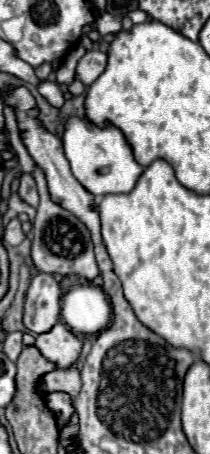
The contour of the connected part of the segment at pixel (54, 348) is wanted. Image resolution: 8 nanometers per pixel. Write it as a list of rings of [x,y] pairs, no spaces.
[[[58,322],[48,334],[36,336],[36,348],[46,360],[56,364],[56,368],[66,370],[76,364],[82,352],[82,340]]]

